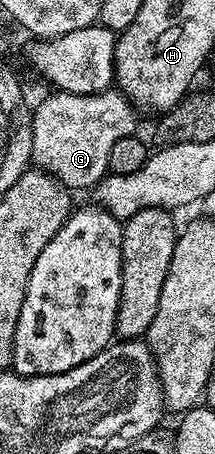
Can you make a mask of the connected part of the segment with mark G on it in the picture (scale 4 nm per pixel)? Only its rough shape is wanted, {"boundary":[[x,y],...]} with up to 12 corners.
{"boundary":[[117,90],[51,92],[32,112],[30,158],[71,190],[107,175],[139,131]]}

